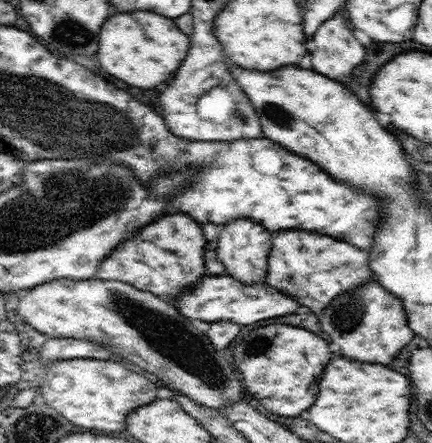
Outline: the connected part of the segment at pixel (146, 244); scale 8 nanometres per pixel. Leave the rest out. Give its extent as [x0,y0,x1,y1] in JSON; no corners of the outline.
[96,214,206,300]

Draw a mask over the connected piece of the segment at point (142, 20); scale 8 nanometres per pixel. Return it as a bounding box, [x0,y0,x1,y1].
[100,12,190,88]

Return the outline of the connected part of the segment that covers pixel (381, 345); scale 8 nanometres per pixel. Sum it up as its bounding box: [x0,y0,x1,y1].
[320,277,415,364]

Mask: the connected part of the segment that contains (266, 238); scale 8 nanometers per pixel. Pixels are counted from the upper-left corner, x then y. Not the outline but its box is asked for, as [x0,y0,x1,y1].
[217,218,272,285]

